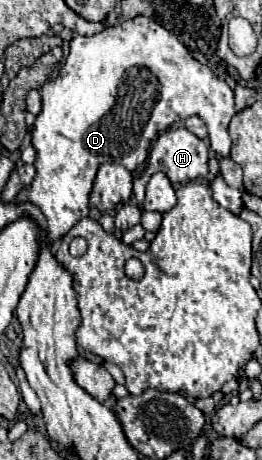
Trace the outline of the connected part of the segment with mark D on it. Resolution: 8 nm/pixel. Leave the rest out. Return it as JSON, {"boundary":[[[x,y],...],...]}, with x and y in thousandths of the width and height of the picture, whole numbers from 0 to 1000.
{"boundary":[[[523,35],[508,43],[408,57],[355,78],[279,78],[256,130],[210,174],[156,187],[164,239],[118,283],[118,313],[141,322],[141,383],[126,400],[73,417],[65,439],[126,439],[179,474],[187,526],[248,513],[279,487],[340,465],[340,417],[363,374],[393,352],[447,352],[492,374],[553,357],[569,322],[599,291],[630,287],[660,265],[714,252],[760,252],[798,283],[798,313],[836,339],[874,339],[882,300],[866,274],[897,248],[889,196],[859,174],[828,170],[790,143],[767,143],[698,91],[576,39]]]}

